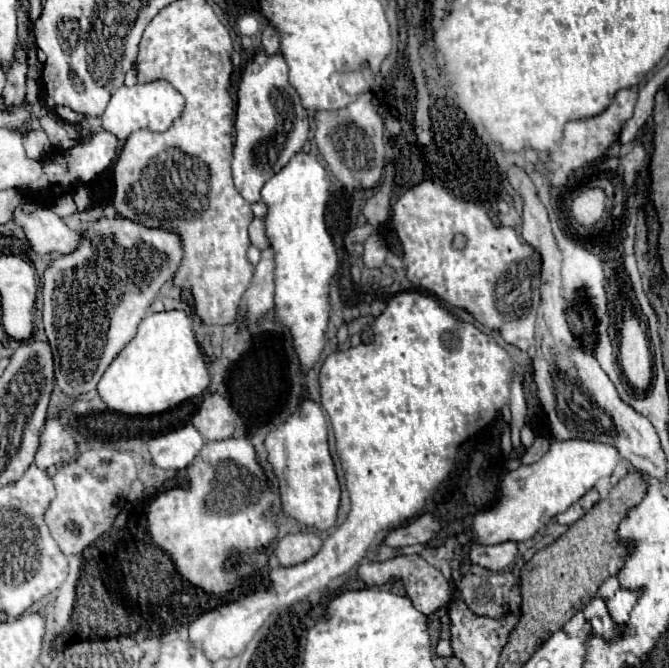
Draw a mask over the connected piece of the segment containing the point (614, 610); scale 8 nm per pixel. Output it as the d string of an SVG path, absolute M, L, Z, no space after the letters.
M619 588L617 594L615 594L611 600L605 600L611 618L613 618L615 622L619 622L619 624L625 622L627 616L629 616L629 612L631 612L631 608L633 608L633 604L637 602L637 596L639 596L639 594L641 594L641 592L633 592L633 590L623 590L623 588Z

